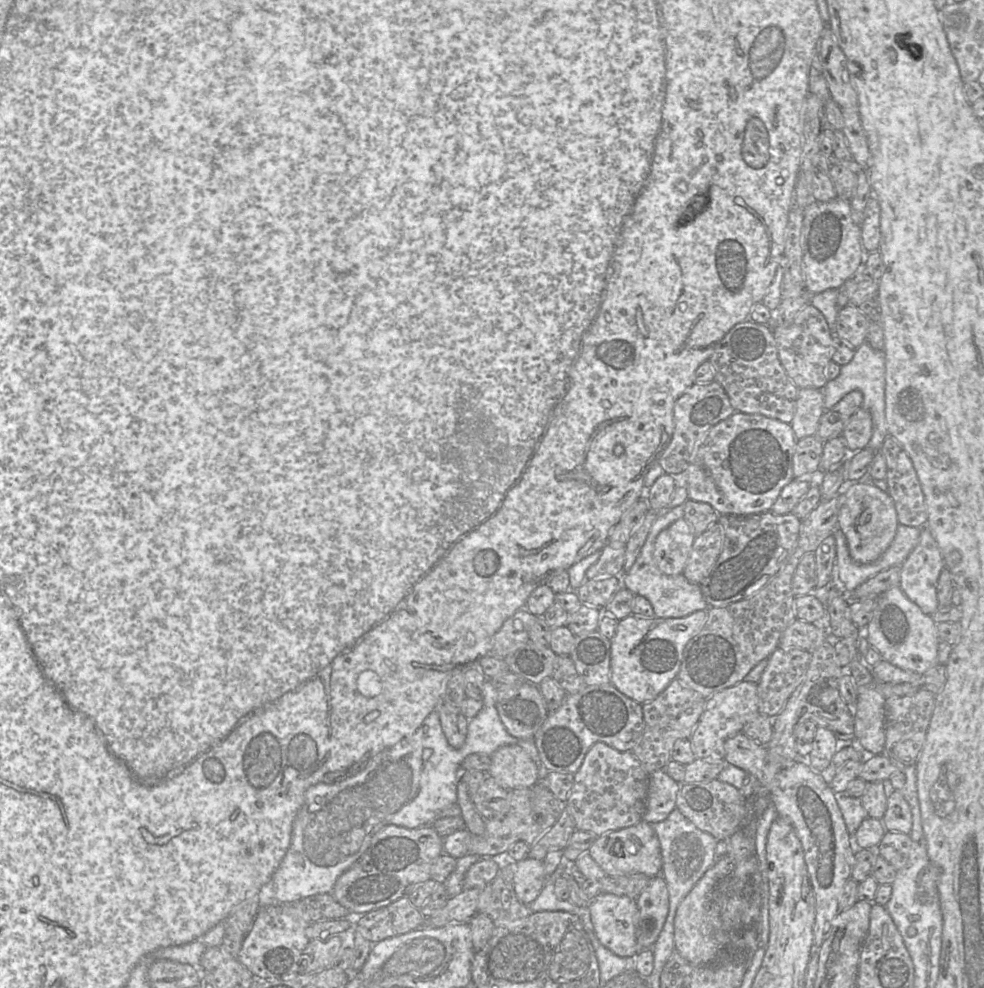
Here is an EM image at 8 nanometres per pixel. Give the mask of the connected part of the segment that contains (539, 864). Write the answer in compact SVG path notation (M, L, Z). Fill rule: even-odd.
M525 857L521 861L511 861L513 887L516 896L523 904L533 902L546 881L543 861Z

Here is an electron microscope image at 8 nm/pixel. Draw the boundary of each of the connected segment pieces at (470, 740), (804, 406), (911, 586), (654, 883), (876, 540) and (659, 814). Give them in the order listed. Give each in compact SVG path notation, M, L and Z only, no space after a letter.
M488 679L483 684L482 689L482 697L483 697L483 707L479 711L479 713L472 719L468 721L468 729L465 742L463 746L459 749L455 749L451 747L445 736L442 732L442 727L439 720L439 714L437 711L431 712L419 726L419 728L412 733L411 735L403 738L395 745L386 748L385 750L378 753L373 760L367 765L361 773L358 775L351 777L350 779L346 779L339 783L316 783L310 785L306 792L304 792L304 796L301 797L301 800L298 802L295 811L296 817L293 822L292 833L291 833L291 843L290 846L279 864L278 868L274 872L270 882L262 889L263 894L263 906L268 904L284 904L284 903L293 903L309 896L314 896L316 894L327 894L331 893L337 879L365 852L365 850L369 847L373 836L382 828L395 825L401 826L404 828L418 828L426 825L430 825L437 817L440 817L440 812L453 805L457 802L457 783L459 777L461 776L463 770L461 768L461 764L463 760L470 754L485 754L487 756L492 755L497 749L506 745L517 745L521 747L529 757L534 761L534 763L538 767L539 781L544 779L544 776L547 772L541 764L541 760L535 746L533 740L522 740L511 736L503 726L500 717L498 715L496 709L496 700L497 700L498 690L493 687Z
M802 388L798 390L796 410L790 423L795 437L800 440L817 435L819 421L824 413L824 397L820 389Z
M925 525L918 544L901 565L899 585L924 614L931 615L939 606L936 587L944 567L939 545Z
M663 876L651 878L635 899L637 906L636 941L640 950L652 948L669 912L669 893Z
M864 482L843 489L838 528L845 535L851 558L860 564L876 561L892 543L899 525L893 499L887 492Z
M664 770L651 773L648 777L647 802L642 820L647 823L664 821L676 808L680 785Z

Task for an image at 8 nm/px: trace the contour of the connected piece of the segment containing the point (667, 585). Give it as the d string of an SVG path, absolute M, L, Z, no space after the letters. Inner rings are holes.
M684 504L658 513L639 556L630 570L622 574L621 587L627 588L634 595L645 597L651 603L654 616L657 618L682 618L696 611L708 610L710 608L703 599L698 584L690 583L682 573L674 576L664 574L659 570L653 558L654 543L658 534L683 517Z

